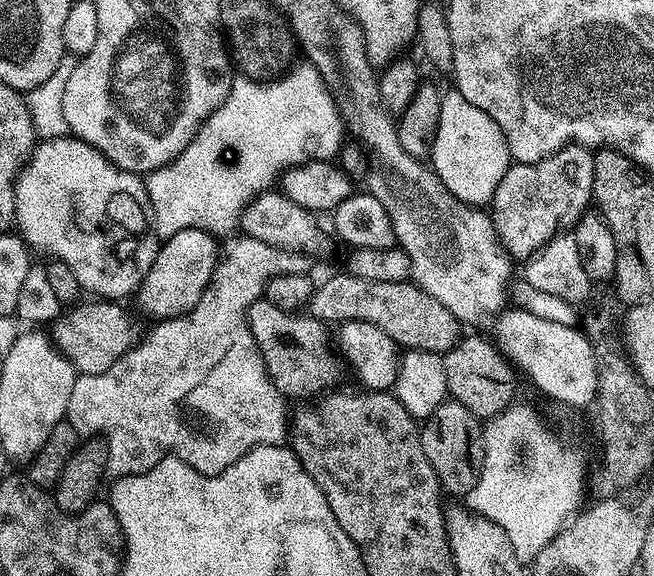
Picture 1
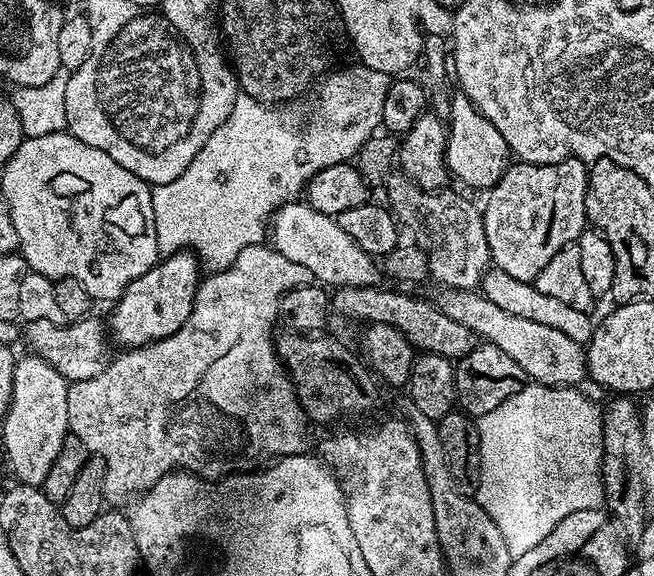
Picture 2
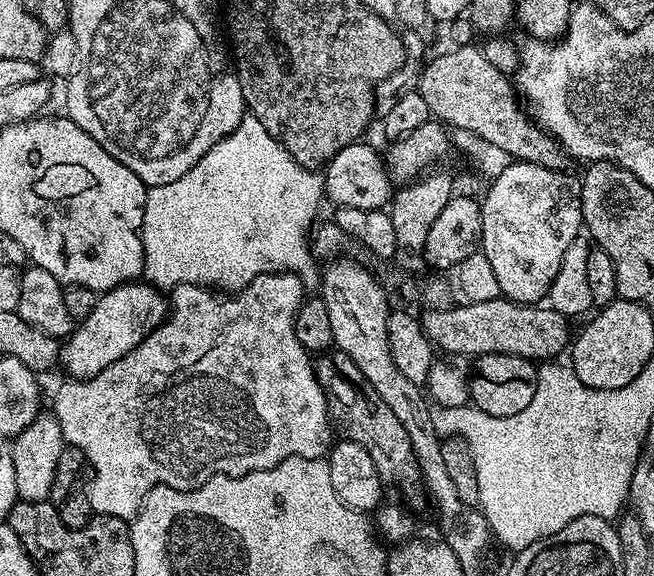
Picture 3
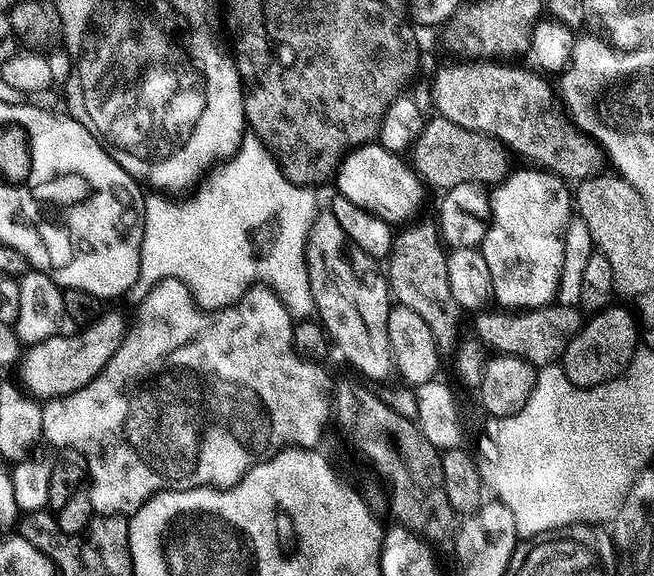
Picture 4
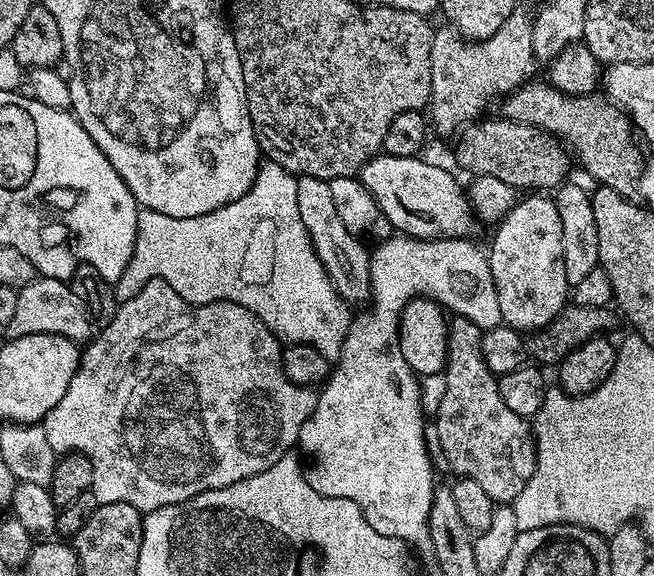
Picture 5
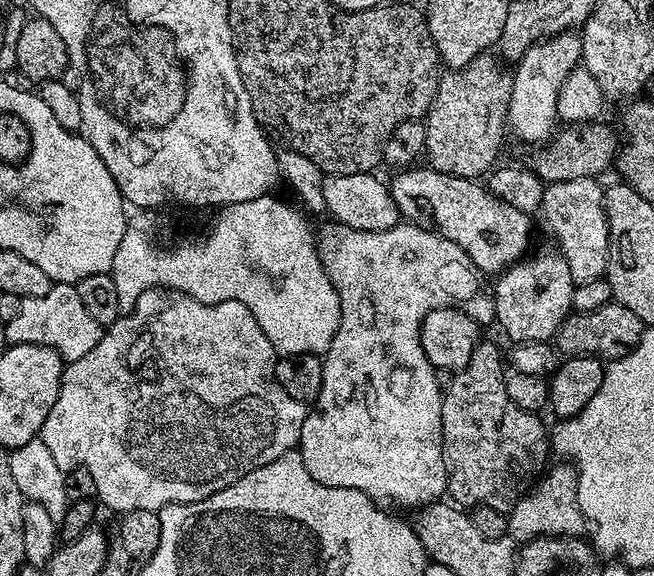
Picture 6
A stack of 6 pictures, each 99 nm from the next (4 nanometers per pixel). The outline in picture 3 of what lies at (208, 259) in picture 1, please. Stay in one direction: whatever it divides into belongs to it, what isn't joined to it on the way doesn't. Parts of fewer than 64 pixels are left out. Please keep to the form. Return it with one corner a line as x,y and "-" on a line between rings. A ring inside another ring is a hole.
129,282
119,288
111,288
97,299
94,311
72,329
72,335
63,341
59,367
69,372
72,380
89,380
106,366
118,362
134,346
142,343
160,323
167,320
169,301
161,289
148,282

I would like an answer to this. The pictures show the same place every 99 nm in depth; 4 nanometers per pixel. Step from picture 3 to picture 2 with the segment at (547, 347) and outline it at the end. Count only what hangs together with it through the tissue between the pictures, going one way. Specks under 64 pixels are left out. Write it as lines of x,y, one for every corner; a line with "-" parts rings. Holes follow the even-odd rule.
362,286
337,287
330,296
330,308
340,316
354,316
368,324
389,324
412,343
413,349
430,355
442,355
453,362
461,360
476,347
478,337
462,322
446,318
431,299
407,296
404,292
391,292
387,286
363,288

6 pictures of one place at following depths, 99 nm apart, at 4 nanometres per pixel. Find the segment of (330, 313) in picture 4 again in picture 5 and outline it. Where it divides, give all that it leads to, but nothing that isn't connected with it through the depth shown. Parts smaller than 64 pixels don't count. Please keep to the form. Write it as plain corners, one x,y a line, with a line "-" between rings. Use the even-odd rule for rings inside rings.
301,176
297,179
296,185
298,214
302,214
302,226
306,226
306,234
312,239
312,249
316,251
330,282
335,286
341,299
349,305
363,305
369,299
372,290
368,262
370,252
367,247
364,249
365,241
346,230
338,209
334,207
334,198
330,198
328,181

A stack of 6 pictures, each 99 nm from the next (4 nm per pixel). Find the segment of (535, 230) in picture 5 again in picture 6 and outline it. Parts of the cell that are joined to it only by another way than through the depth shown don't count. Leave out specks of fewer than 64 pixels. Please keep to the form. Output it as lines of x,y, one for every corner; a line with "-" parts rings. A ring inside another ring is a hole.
552,246
534,252
495,277
496,320
512,344
551,341
564,319
573,315
572,295
577,285
570,278
566,258

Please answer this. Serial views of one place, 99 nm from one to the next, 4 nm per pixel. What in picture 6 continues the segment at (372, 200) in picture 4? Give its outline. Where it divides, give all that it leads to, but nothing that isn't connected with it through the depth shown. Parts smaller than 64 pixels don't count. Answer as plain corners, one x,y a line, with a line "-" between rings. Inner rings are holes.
413,166
395,173
390,180
392,197
401,217
412,222
426,222
440,236
450,238
454,246
462,246
478,266
481,274
499,274
523,259
529,251
533,217
510,206
489,192
483,183
442,174
430,166

